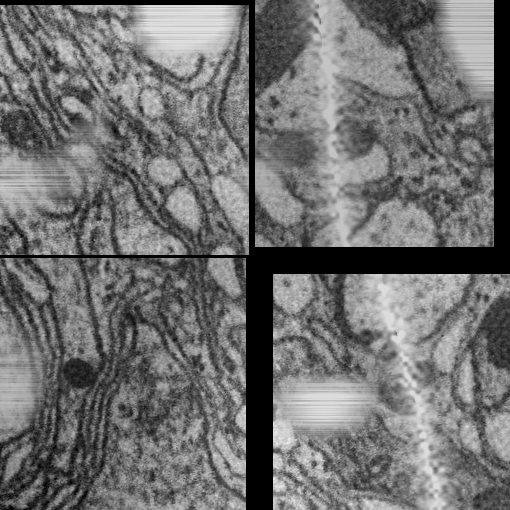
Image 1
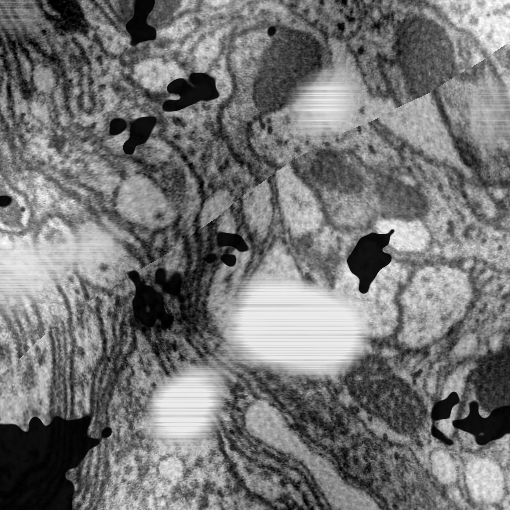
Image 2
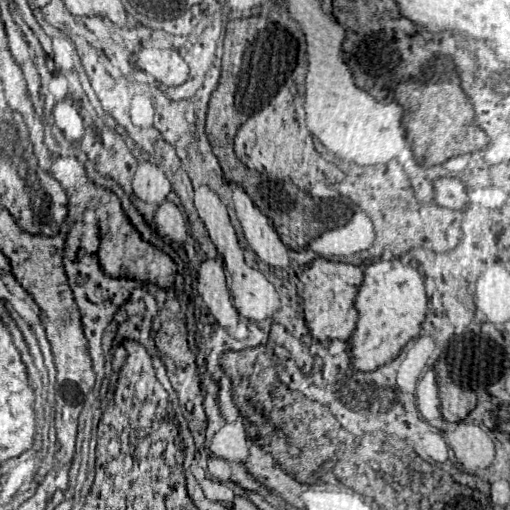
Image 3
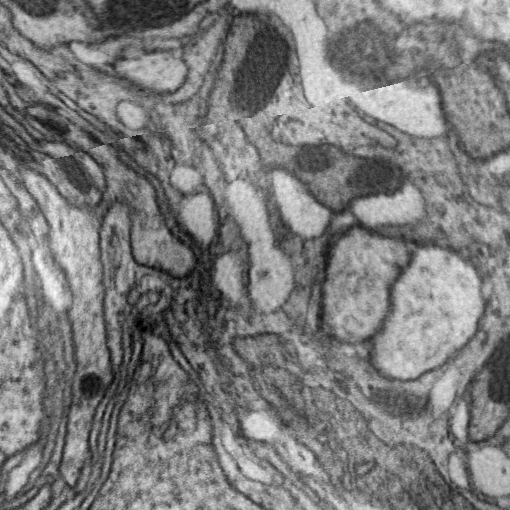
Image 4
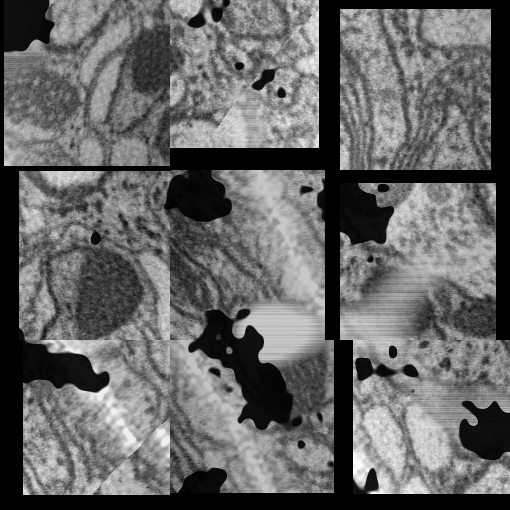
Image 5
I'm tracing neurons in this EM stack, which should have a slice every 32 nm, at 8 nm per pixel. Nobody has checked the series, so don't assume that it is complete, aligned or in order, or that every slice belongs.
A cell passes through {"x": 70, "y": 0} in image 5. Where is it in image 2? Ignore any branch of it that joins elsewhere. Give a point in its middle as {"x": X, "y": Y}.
{"x": 440, "y": 295}

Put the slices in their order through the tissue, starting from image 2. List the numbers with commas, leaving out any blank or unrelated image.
2, 5, 3, 1, 4

